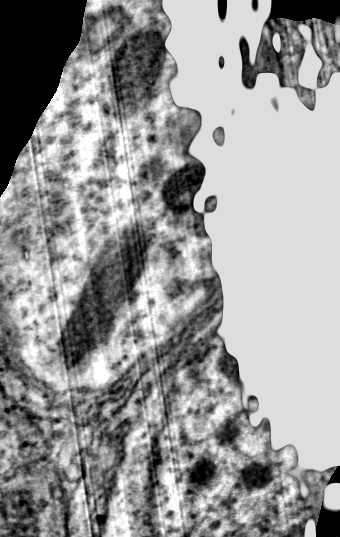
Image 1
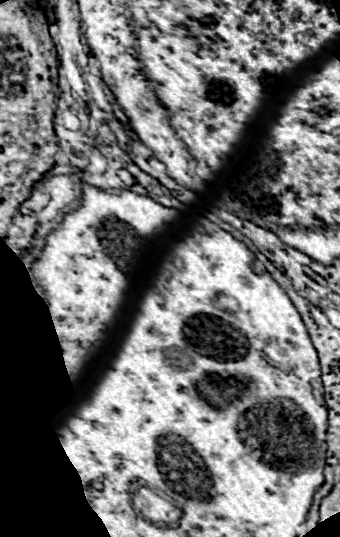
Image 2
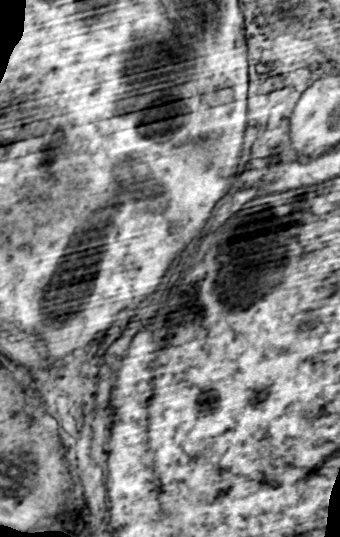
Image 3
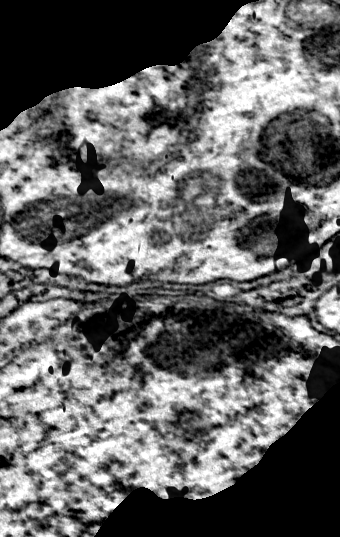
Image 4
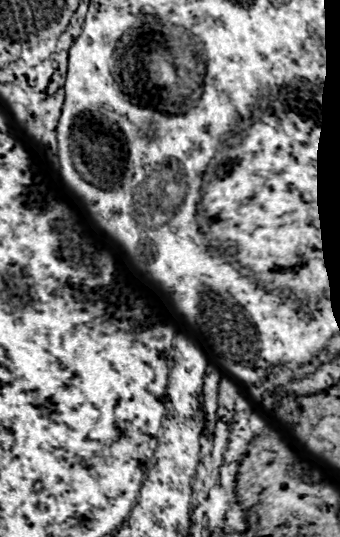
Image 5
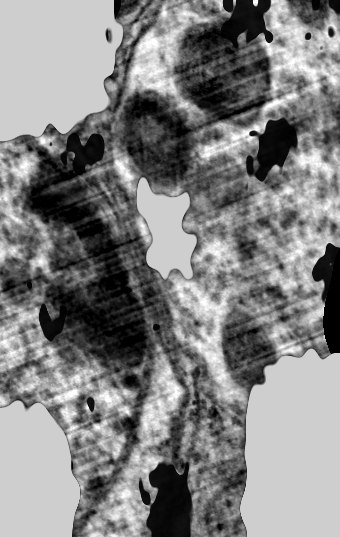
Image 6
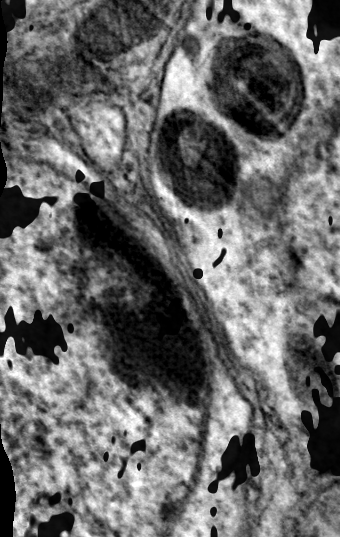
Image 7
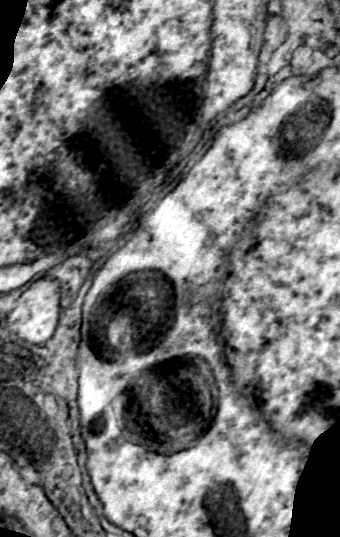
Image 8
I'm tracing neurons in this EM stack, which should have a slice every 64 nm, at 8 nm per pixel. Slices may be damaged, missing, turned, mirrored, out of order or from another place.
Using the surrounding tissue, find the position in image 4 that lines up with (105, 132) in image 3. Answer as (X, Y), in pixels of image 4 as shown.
(214, 148)

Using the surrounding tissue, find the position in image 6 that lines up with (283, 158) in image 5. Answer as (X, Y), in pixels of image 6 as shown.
(325, 186)

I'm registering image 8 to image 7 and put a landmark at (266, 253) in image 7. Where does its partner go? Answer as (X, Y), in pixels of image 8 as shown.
(224, 243)

